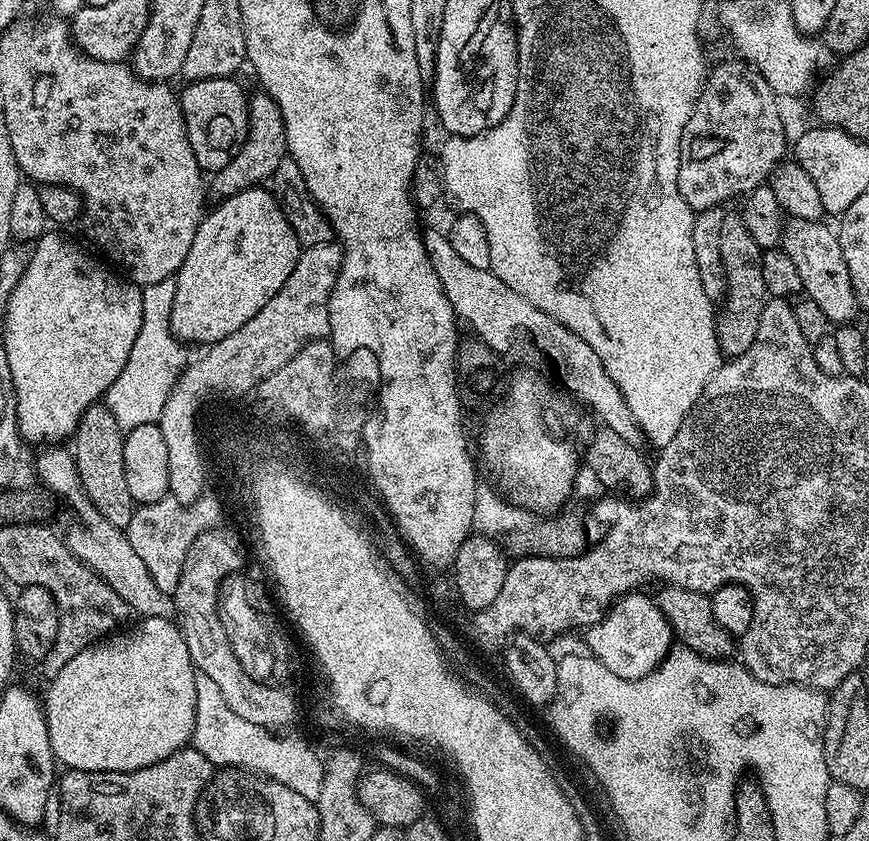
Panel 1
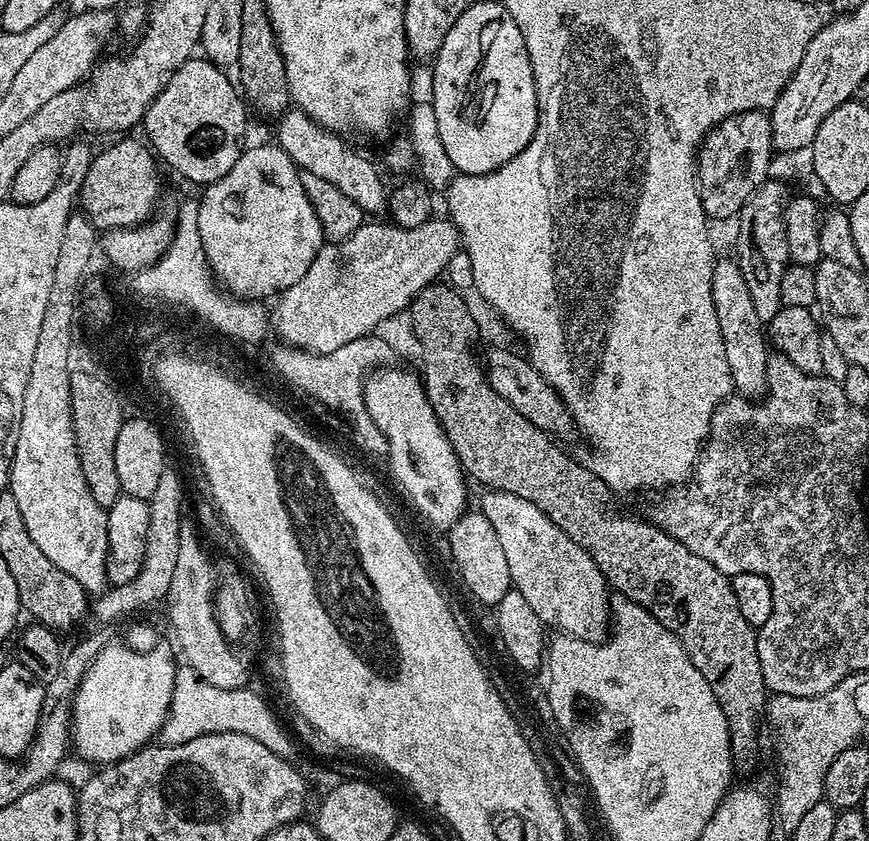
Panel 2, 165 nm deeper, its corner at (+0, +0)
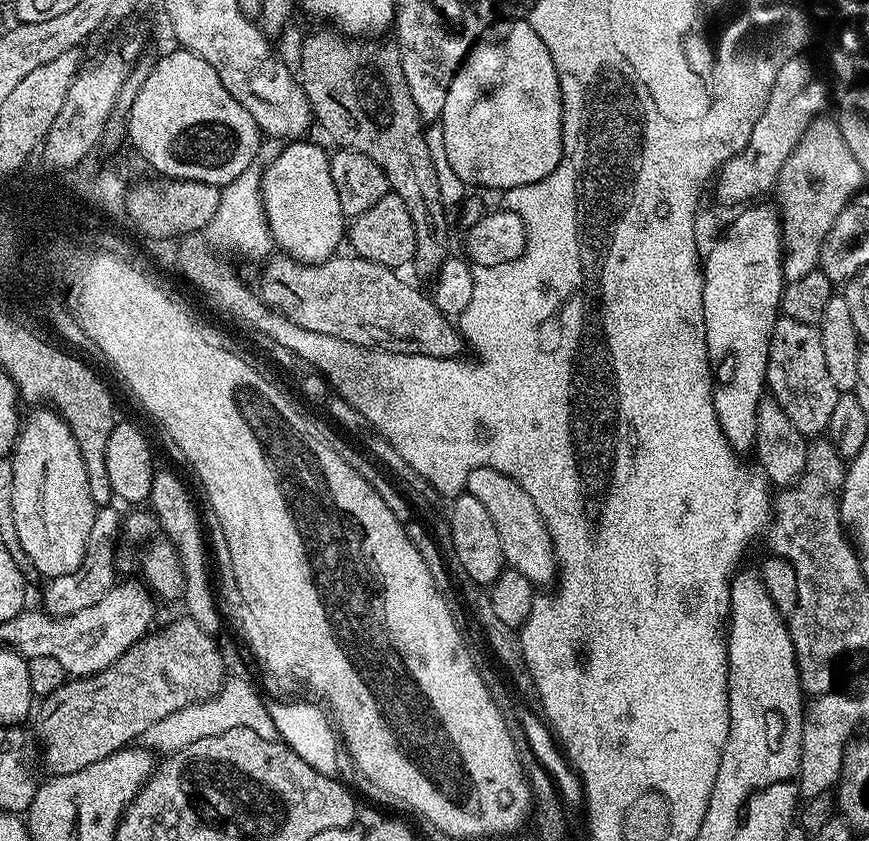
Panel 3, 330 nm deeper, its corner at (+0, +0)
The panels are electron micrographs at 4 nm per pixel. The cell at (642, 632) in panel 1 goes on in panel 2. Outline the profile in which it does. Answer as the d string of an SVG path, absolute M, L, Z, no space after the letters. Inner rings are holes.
M491 490L483 493L478 504L478 511L486 514L490 518L490 526L494 526L494 534L498 534L498 543L506 553L506 562L510 566L510 578L512 587L526 602L530 602L530 607L534 609L534 614L549 629L557 628L557 633L565 636L572 636L576 640L589 640L592 644L601 643L610 632L610 585L604 579L603 574L598 570L594 558L574 542L534 502L526 502L526 498L518 498L514 494L505 492L493 492Z

